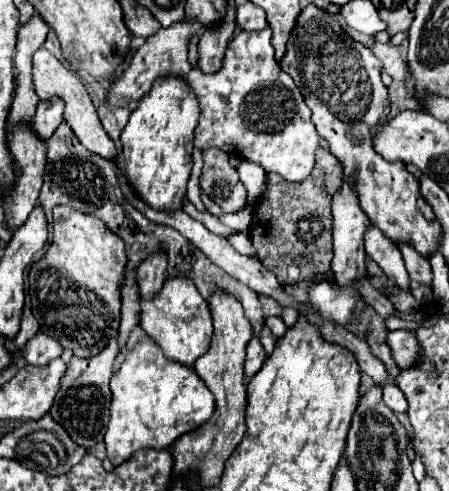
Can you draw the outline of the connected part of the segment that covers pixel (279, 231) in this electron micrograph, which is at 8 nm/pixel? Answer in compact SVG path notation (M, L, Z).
M318 146L312 174L302 182L288 182L274 178L274 172L266 178L266 190L256 200L256 208L250 224L250 240L256 250L256 258L276 274L280 284L310 280L312 276L330 270L332 260L332 194L342 184L342 164L330 150Z

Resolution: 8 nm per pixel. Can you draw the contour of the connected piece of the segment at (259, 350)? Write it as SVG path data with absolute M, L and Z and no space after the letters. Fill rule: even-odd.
M254 336L254 338L248 342L248 348L246 348L246 364L244 364L244 372L246 372L248 378L254 376L254 374L260 370L264 358L266 358L264 346L262 346L260 340Z

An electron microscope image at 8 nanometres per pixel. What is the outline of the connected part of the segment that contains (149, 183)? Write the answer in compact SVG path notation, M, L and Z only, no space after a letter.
M160 78L152 92L132 110L122 130L124 176L136 196L154 210L182 210L188 178L192 172L192 138L198 124L198 100L184 80Z

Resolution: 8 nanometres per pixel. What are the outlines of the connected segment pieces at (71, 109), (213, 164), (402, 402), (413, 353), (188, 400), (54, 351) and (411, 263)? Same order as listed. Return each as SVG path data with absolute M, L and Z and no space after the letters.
M40 48L34 54L34 68L32 68L32 76L34 76L34 86L36 86L36 94L40 100L44 98L52 98L52 96L60 96L66 102L66 110L64 110L64 120L70 124L70 128L74 130L74 134L80 138L80 142L90 150L96 152L104 158L112 158L116 154L116 146L114 142L108 138L108 134L104 132L96 108L86 92L86 86L80 82L80 78L76 78L58 58L54 58L46 48Z
M208 148L202 152L202 156L202 190L222 208L222 212L242 210L246 204L246 188L240 182L236 168L228 164L228 154L220 148Z
M386 384L384 388L382 388L382 392L384 392L384 404L392 410L392 412L406 412L406 408L408 408L408 404L406 404L406 398L404 398L404 394L400 392L400 388L396 388L394 384Z
M392 330L388 334L388 346L392 348L392 356L398 360L396 364L400 368L412 364L412 360L420 354L420 344L416 344L416 338L408 330Z
M142 338L126 356L110 380L112 406L110 424L104 436L108 458L114 466L128 460L140 448L168 448L178 436L198 428L214 412L214 396L196 376L194 368L164 358L152 338Z
M38 332L32 340L28 340L22 350L26 362L34 364L34 366L48 364L50 360L62 356L62 352L64 352L64 348L54 338L48 338L44 332Z
M402 244L398 248L400 248L402 256L404 256L404 264L406 264L406 270L408 270L410 278L416 280L416 282L422 282L426 286L432 286L430 262L424 260L424 256L420 256L410 244Z

